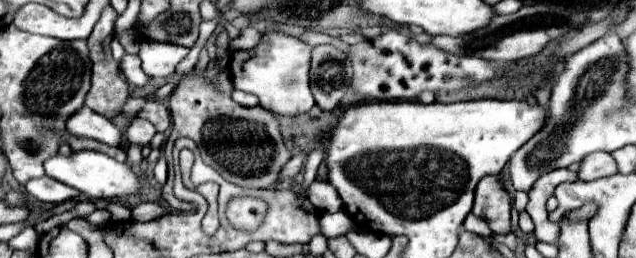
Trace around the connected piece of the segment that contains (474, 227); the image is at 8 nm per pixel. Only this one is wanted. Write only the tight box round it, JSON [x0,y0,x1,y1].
[464,213,492,237]

